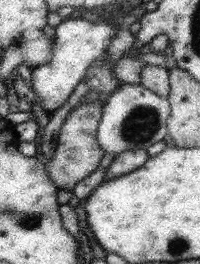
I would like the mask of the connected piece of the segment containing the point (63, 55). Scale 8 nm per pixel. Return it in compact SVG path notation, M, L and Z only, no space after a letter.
M83 18L64 19L55 26L54 45L50 59L46 65L31 68L31 84L36 96L44 100L42 107L51 115L60 108L78 83L86 77L87 71L108 51L112 39L116 36L119 26L105 20L98 19L95 22Z

